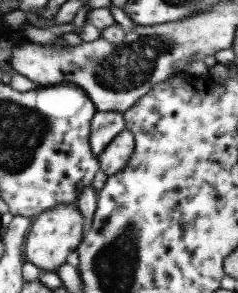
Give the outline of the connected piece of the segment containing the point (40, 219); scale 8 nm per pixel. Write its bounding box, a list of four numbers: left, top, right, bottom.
[23,204,83,273]

